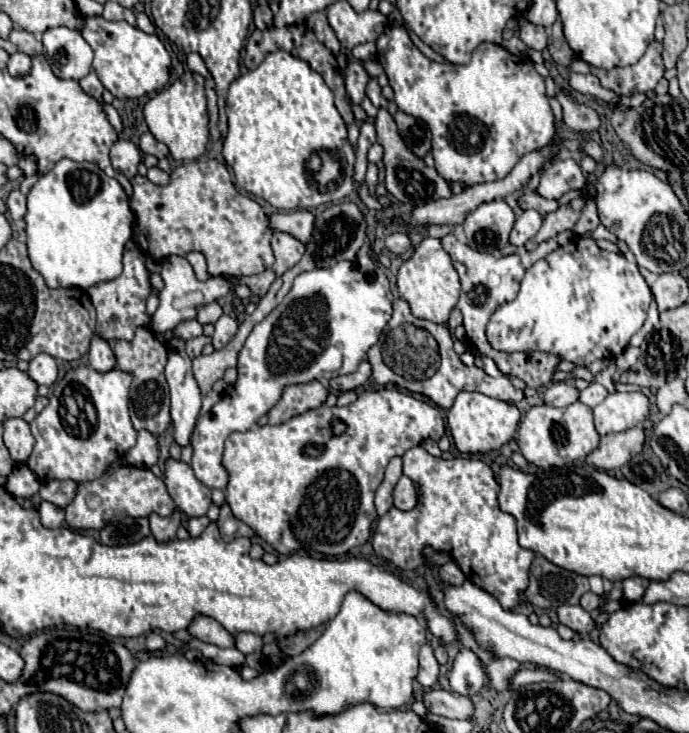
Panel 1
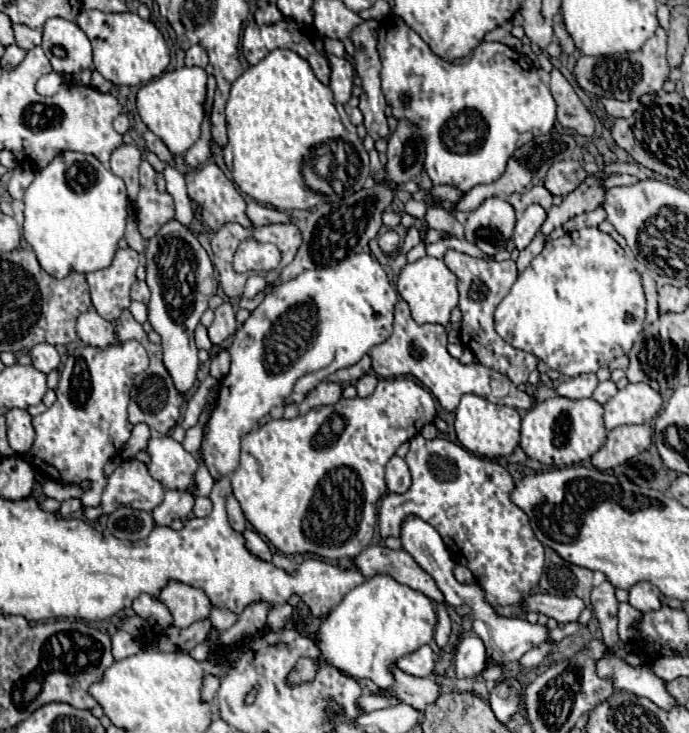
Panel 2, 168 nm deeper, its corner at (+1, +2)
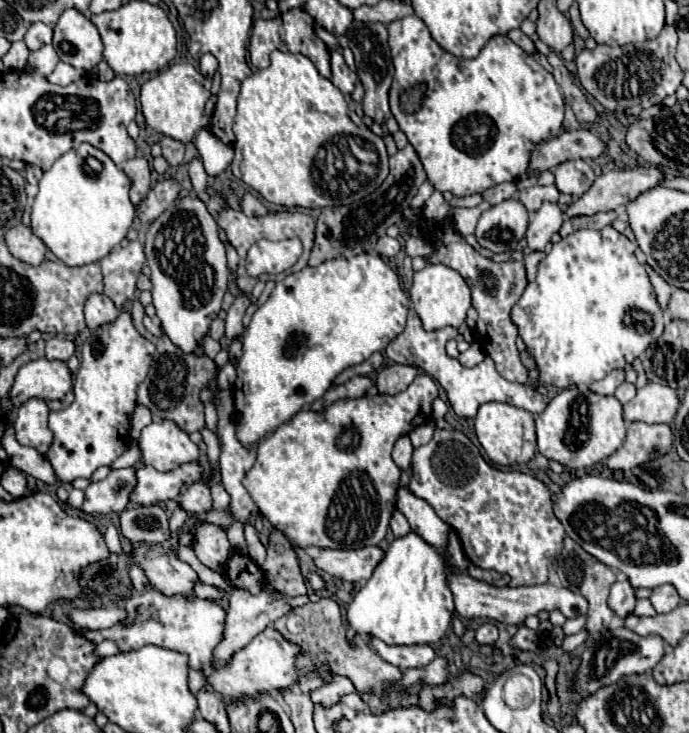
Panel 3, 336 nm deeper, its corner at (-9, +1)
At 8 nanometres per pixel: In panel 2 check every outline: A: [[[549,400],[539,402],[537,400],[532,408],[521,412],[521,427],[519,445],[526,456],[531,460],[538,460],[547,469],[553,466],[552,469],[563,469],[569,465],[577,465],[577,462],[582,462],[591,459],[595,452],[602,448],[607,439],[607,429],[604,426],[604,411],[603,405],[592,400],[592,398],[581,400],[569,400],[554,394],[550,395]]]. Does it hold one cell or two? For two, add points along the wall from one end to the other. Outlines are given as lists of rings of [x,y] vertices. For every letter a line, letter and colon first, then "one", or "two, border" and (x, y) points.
A: one

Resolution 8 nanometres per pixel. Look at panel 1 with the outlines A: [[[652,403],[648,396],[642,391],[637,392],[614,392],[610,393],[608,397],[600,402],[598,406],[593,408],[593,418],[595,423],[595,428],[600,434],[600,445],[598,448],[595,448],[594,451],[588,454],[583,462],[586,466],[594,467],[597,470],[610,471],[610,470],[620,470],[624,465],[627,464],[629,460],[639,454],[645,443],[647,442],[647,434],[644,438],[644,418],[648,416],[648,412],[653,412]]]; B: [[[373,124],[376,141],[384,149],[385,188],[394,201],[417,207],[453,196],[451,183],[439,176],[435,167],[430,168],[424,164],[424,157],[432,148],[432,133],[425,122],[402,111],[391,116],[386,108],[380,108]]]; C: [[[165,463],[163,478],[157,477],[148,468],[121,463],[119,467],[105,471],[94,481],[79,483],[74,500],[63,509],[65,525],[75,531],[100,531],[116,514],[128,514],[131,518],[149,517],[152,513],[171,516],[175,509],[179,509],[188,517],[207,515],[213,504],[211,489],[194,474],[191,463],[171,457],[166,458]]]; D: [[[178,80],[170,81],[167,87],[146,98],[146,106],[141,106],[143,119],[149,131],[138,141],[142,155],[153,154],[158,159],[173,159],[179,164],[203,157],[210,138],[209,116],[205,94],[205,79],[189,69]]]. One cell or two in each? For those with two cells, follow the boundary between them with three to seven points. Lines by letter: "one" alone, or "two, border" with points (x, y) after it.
A: two, border (643, 426), (635, 425), (622, 431), (610, 432), (601, 436)
B: two, border (393, 116), (396, 129), (403, 143), (415, 155), (423, 159)
C: two, border (163, 478), (162, 481), (167, 493), (177, 508)
D: two, border (149, 130), (165, 145), (170, 158)

